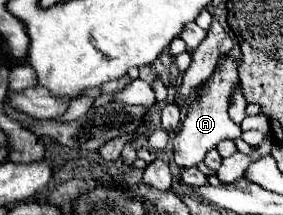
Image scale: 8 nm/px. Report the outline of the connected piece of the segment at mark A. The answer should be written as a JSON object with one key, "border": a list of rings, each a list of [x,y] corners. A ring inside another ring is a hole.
{"border":[[[227,55],[225,63],[217,63],[213,75],[205,79],[199,89],[201,93],[193,97],[193,101],[187,107],[185,119],[181,123],[181,131],[177,133],[173,145],[175,145],[175,163],[179,167],[195,167],[203,161],[205,153],[209,149],[215,149],[217,143],[225,139],[239,139],[241,137],[241,127],[229,117],[229,105],[233,99],[233,93],[239,89],[239,75],[237,75],[237,63],[233,57]]]}

